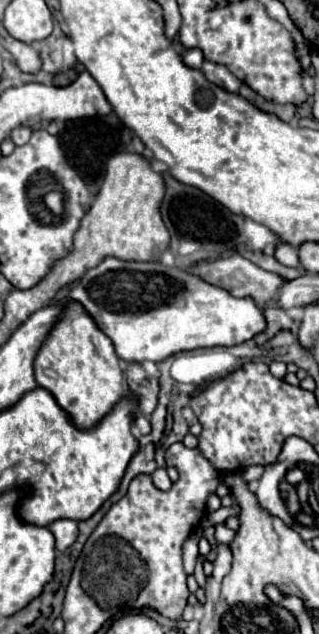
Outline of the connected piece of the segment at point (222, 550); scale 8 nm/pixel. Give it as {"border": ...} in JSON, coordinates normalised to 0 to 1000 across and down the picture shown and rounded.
{"border":[[[683,860],[683,879],[671,885],[671,916],[696,916],[702,907],[721,901],[727,894],[727,869],[715,860]]]}

